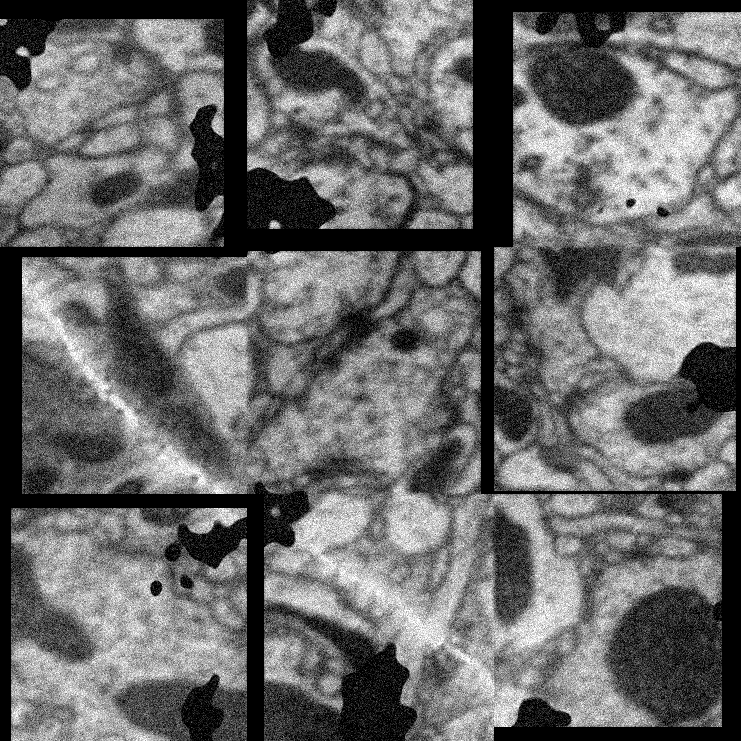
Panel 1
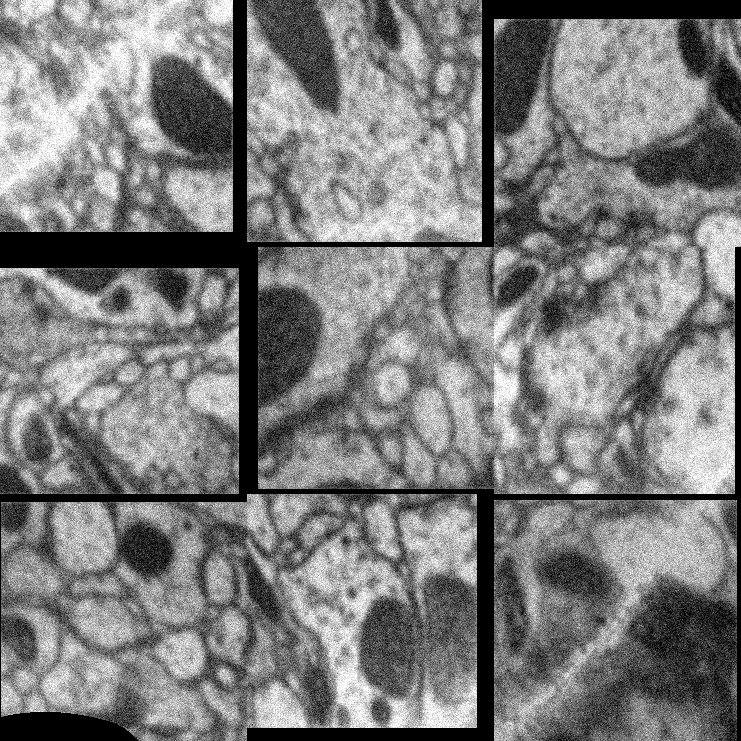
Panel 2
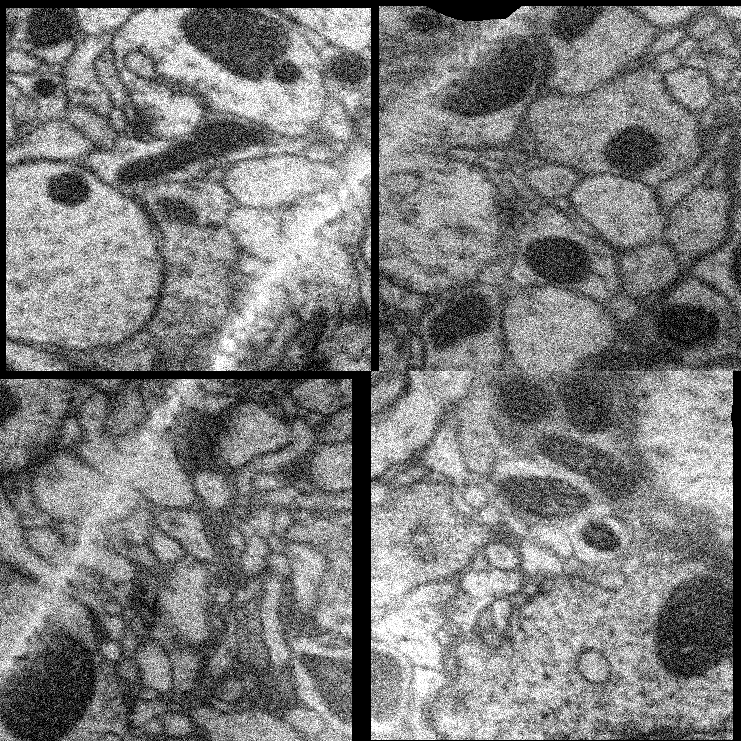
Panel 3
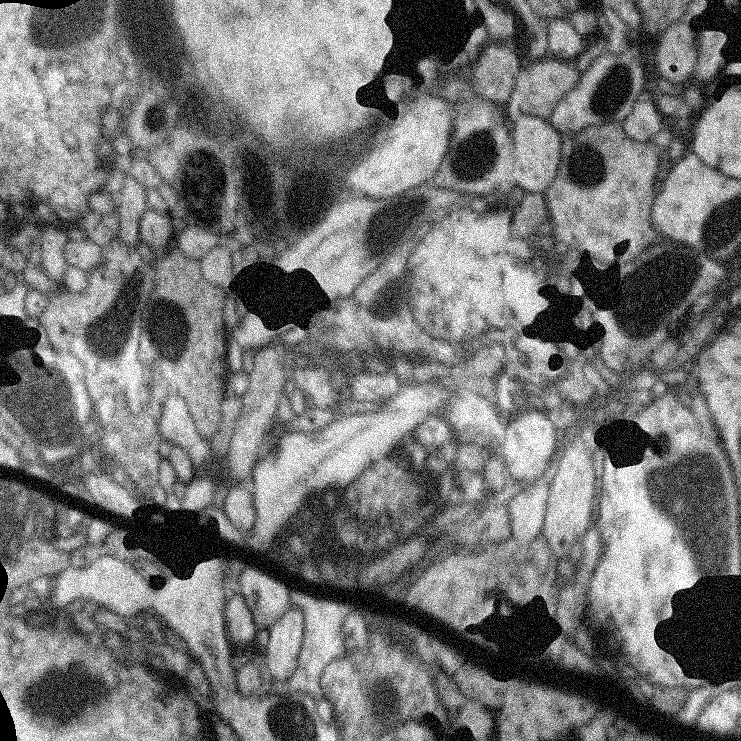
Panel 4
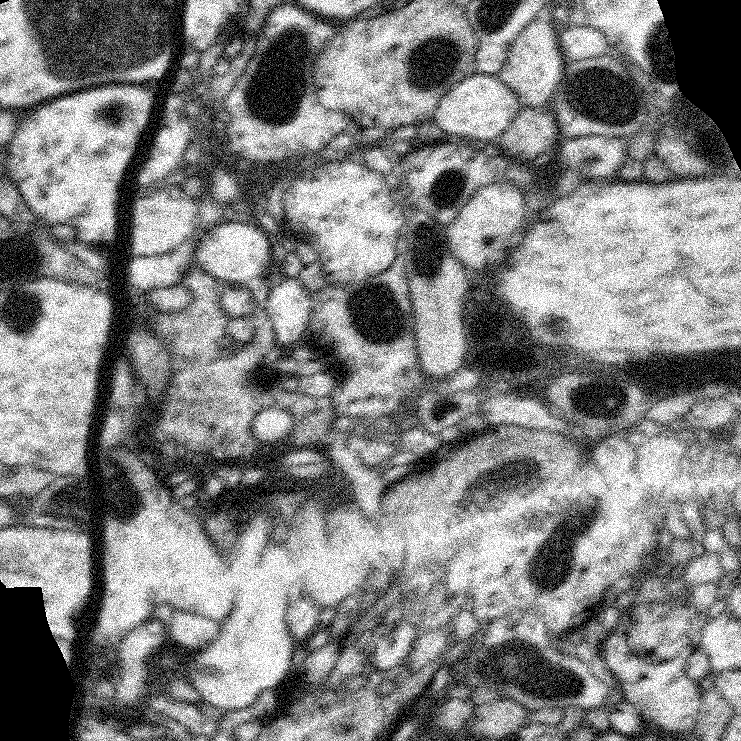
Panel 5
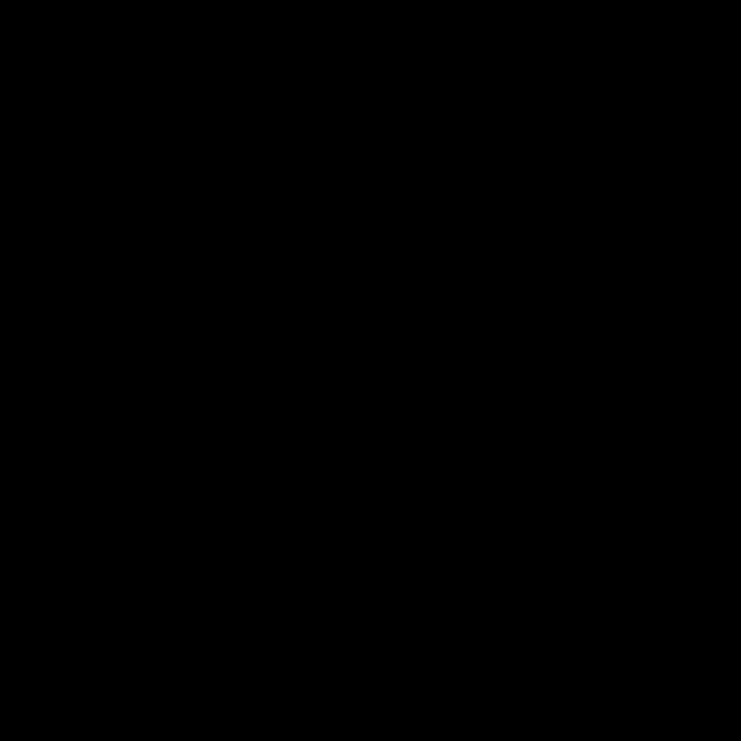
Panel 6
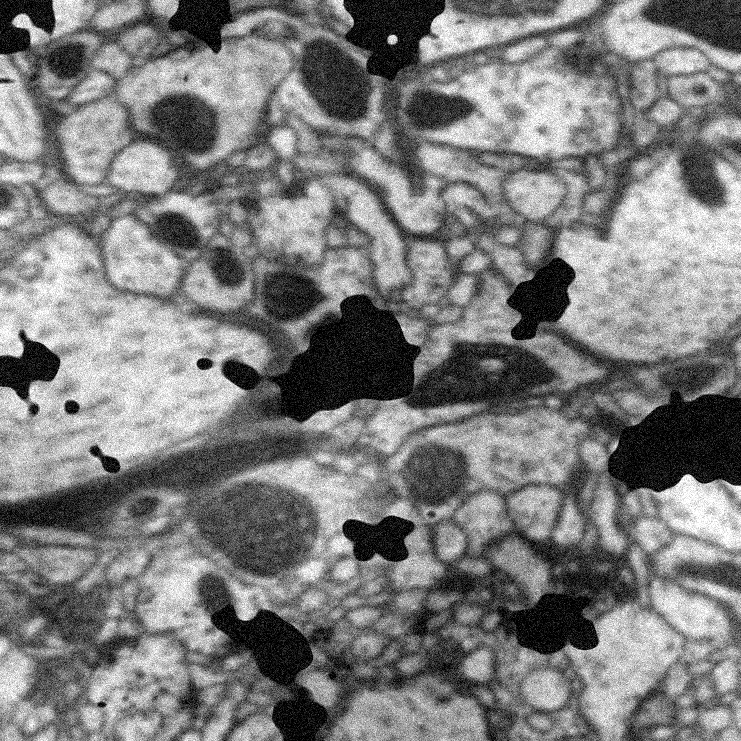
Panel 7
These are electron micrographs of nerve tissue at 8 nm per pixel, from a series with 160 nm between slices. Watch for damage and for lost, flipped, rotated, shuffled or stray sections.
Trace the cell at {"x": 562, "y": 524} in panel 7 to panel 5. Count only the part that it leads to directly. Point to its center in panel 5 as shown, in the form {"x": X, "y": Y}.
{"x": 192, "y": 632}

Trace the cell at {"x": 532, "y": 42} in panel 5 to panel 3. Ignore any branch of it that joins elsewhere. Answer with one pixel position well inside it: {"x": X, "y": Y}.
{"x": 702, "y": 223}

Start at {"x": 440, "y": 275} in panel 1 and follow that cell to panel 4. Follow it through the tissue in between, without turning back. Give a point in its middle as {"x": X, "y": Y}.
{"x": 529, "y": 442}

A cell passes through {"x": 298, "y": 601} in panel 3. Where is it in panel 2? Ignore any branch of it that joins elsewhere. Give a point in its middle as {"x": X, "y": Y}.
{"x": 100, "y": 396}

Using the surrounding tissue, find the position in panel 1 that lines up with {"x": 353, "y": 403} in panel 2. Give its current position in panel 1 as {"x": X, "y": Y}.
{"x": 598, "y": 571}

